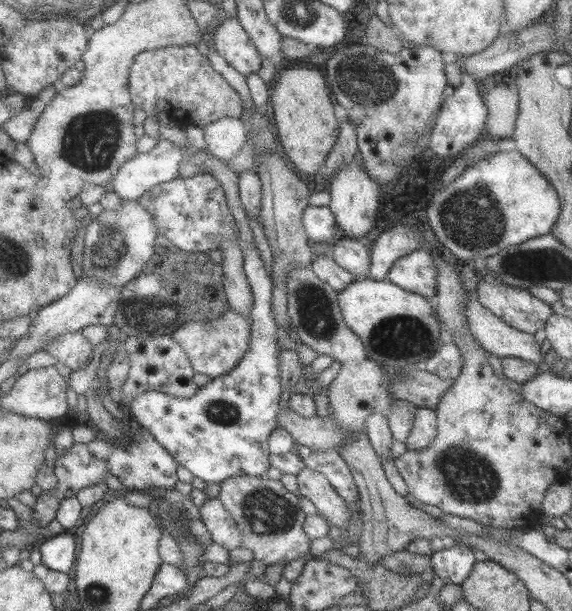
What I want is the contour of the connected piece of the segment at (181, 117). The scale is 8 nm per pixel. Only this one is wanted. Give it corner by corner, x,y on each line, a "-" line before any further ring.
195,45
164,46
139,53
129,67
127,84
130,100
134,103
135,109
142,110
147,117
164,112
171,122
179,125
179,128
185,125
203,128
224,117
240,119
242,114
242,103
237,91
211,68
208,58
201,55

